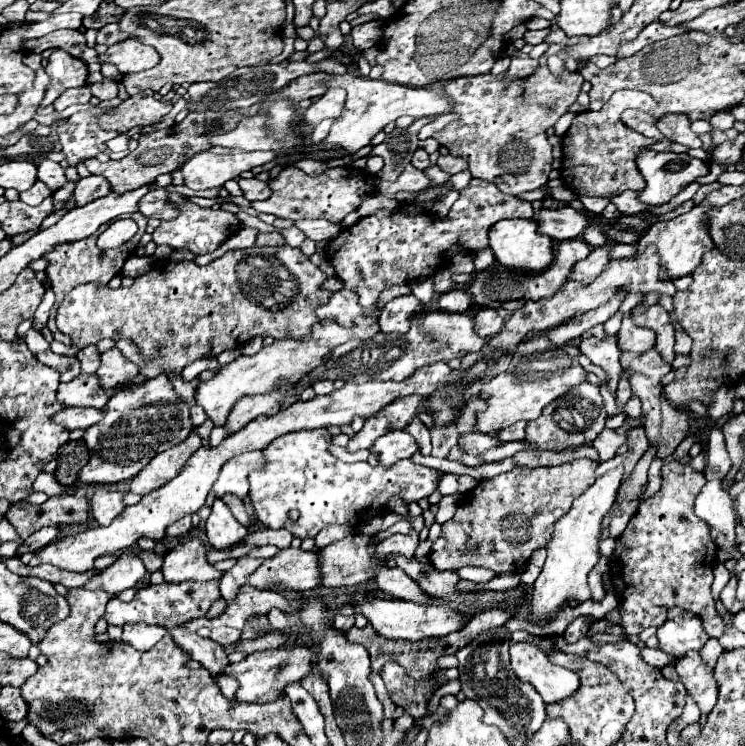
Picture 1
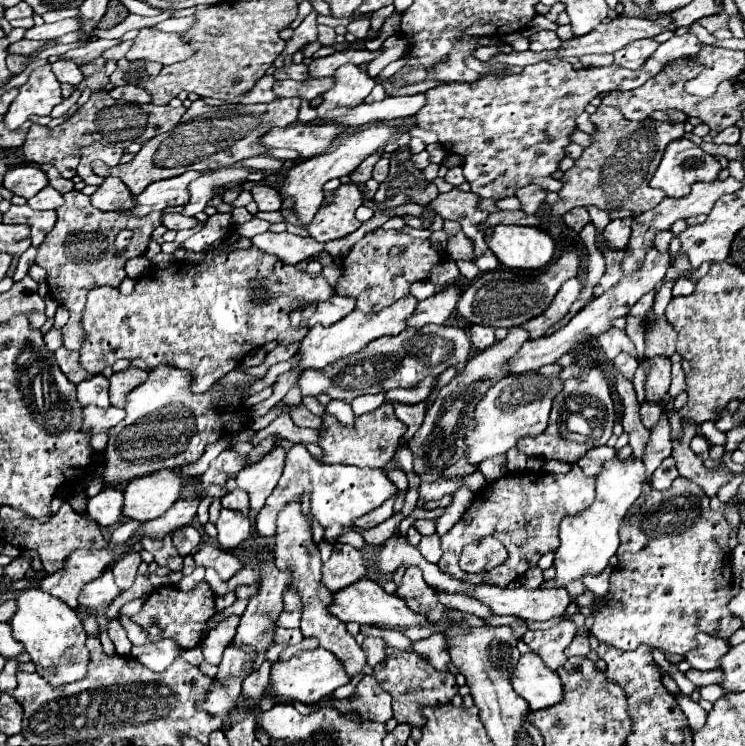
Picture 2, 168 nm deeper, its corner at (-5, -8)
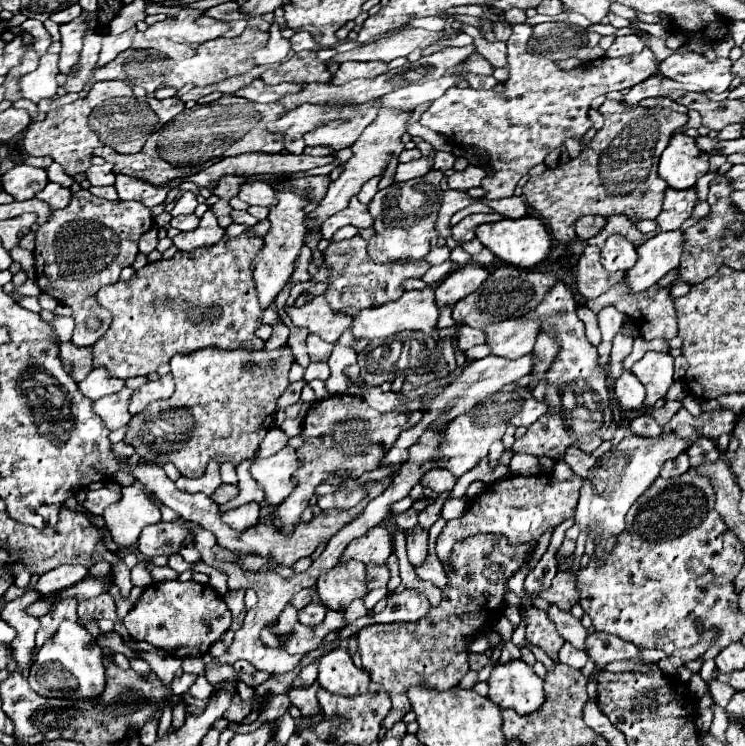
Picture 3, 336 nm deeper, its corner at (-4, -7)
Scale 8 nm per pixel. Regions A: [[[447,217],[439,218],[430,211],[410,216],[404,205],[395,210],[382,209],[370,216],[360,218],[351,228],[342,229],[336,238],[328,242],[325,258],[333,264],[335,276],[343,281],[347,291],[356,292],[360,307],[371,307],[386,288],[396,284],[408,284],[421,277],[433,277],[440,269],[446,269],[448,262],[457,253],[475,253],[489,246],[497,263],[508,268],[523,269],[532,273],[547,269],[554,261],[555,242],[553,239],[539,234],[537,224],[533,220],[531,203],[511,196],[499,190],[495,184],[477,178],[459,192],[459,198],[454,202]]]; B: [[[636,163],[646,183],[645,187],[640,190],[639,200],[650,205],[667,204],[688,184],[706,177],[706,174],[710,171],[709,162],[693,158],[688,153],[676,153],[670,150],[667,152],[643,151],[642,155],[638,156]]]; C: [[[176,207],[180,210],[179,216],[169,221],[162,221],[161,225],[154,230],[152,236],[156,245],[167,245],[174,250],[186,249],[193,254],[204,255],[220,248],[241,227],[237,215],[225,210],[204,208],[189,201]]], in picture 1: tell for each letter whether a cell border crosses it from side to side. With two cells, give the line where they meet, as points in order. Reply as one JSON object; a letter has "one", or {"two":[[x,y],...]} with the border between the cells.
{"A":{"two":[[532,219],[499,219],[487,231],[488,245]]},"B":"one","C":"one"}

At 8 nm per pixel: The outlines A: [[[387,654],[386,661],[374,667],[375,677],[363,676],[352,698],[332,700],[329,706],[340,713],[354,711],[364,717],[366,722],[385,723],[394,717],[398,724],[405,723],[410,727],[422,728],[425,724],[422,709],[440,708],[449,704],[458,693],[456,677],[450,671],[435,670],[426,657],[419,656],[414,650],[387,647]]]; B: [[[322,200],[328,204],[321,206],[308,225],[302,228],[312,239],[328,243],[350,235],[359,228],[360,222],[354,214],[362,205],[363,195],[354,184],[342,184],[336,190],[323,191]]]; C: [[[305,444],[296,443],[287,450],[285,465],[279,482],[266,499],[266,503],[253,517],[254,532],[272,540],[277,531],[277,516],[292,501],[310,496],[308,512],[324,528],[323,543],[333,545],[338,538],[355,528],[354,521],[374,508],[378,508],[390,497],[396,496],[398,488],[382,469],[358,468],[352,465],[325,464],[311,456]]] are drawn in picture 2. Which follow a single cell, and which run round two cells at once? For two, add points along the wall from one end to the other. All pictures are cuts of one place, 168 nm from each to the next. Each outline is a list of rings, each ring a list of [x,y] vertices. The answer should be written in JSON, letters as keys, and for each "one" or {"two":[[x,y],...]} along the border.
{"A":{"two":[[375,676],[377,683],[390,696],[390,707],[393,716]]},"B":"one","C":"one"}

